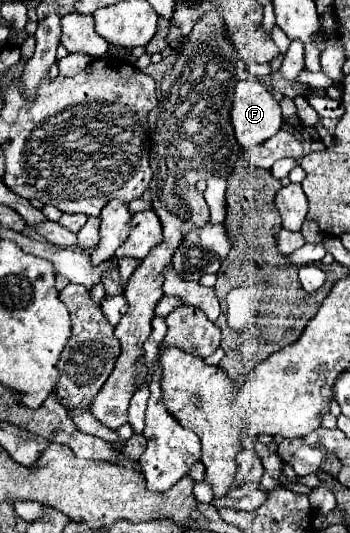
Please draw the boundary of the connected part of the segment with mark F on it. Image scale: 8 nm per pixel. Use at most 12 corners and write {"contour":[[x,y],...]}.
{"contour":[[256,79],[234,87],[238,143],[260,145],[282,127],[280,103]]}

